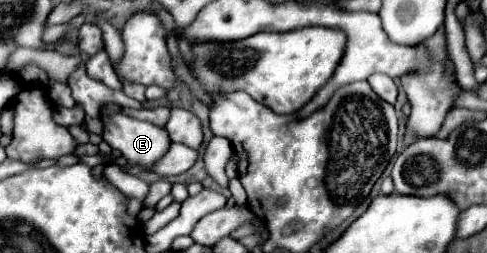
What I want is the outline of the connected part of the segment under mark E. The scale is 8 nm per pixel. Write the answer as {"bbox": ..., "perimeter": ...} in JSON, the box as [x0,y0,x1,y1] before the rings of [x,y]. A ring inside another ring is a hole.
{"bbox":[101,107,171,171],"perimeter":[[[105,107],[103,115],[101,115],[101,121],[103,121],[103,139],[115,149],[119,151],[131,167],[137,167],[141,171],[151,171],[153,165],[167,153],[169,145],[171,145],[171,139],[169,139],[169,133],[165,127],[155,127],[153,123],[149,121],[139,121],[139,119],[129,119],[127,115],[121,115],[119,113],[119,107]]]}

